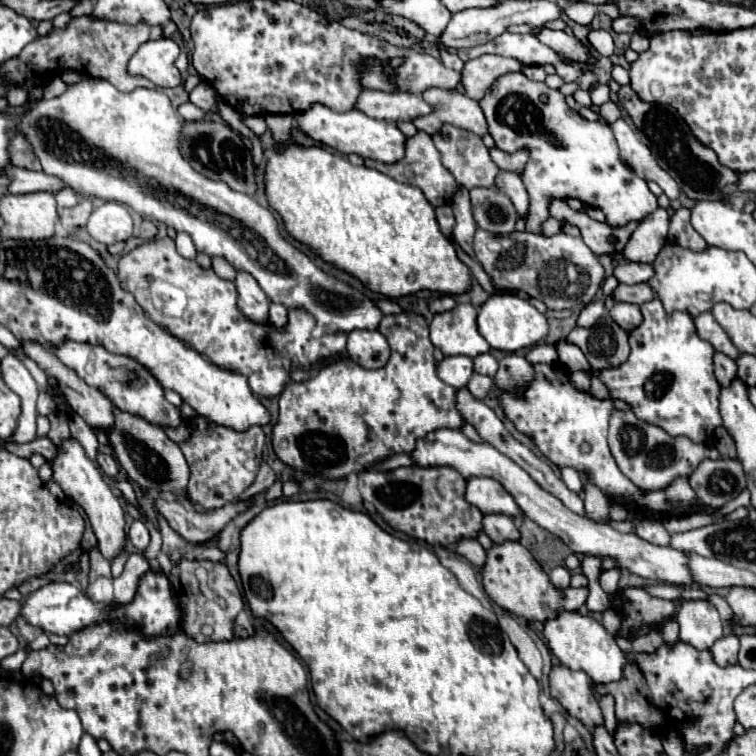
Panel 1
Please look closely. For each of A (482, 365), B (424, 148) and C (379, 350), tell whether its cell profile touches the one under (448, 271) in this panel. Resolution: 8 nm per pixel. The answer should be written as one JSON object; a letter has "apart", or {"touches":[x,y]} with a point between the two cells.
{"A":"apart","B":{"touches":[401,182]},"C":"apart"}

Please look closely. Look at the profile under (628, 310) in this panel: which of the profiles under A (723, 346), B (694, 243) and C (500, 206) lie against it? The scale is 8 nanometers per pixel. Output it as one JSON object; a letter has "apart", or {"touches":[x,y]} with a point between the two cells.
{"A":"apart","B":"apart","C":"apart"}

